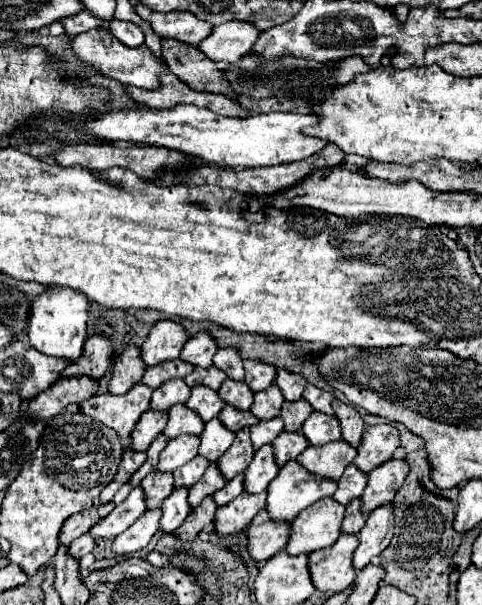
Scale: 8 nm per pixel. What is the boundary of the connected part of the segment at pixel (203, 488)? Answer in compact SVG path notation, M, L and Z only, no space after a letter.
M215 463L209 465L207 473L201 477L201 481L197 481L191 489L189 489L189 505L191 509L195 509L197 505L201 505L201 501L207 497L207 495L213 495L215 491L223 489L225 485L225 479L223 475L215 469Z

